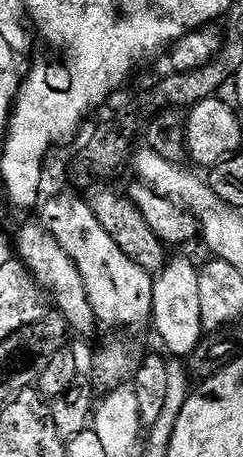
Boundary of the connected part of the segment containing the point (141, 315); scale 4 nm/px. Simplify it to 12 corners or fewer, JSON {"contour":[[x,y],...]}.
{"contour":[[82,196],[41,226],[79,269],[98,324],[148,324],[154,276],[123,253]]}

